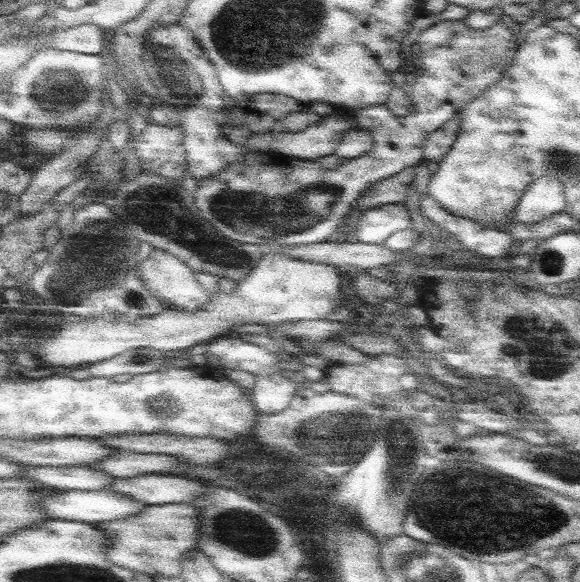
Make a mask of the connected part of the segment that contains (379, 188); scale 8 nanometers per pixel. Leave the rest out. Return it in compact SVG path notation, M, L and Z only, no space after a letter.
M412 166L388 179L370 185L352 204L352 209L366 212L386 204L405 204L408 199L408 185L415 180L415 177L416 167Z

